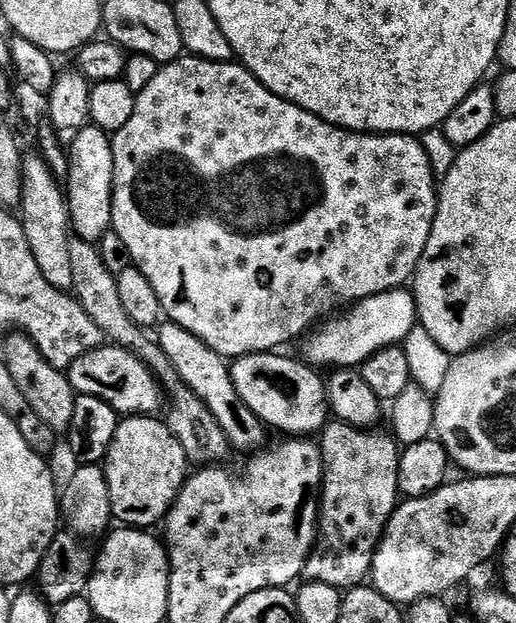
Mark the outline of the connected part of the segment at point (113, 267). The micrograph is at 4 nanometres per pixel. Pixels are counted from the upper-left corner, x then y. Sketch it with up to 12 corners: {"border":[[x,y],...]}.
{"border":[[184,54],[111,137],[111,273],[225,358],[403,289],[419,139]]}

